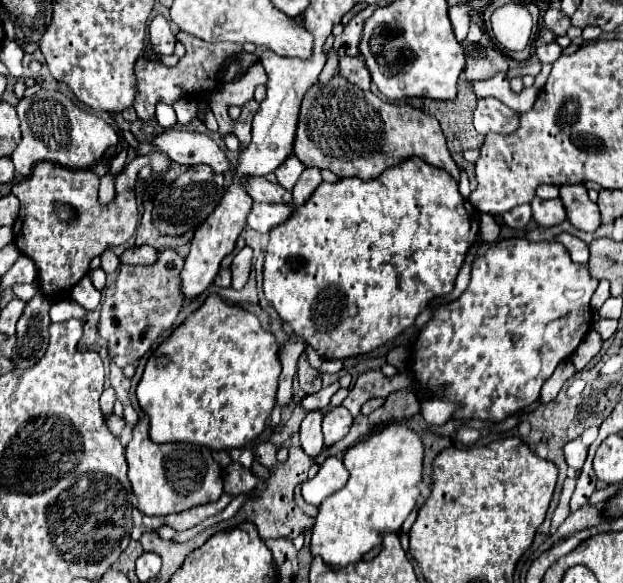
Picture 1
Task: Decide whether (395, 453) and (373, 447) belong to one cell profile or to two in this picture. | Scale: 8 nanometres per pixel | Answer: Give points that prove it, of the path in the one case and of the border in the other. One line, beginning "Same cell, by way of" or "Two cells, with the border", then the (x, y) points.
Same cell, by way of (384, 451)

